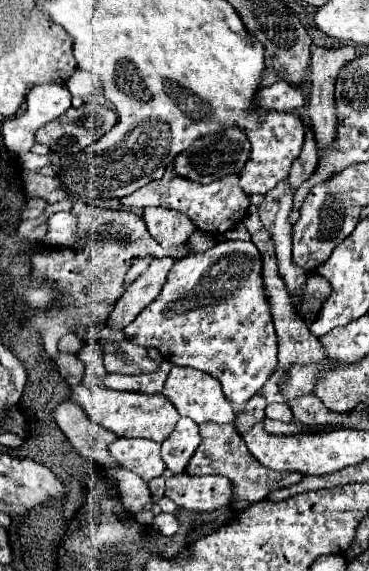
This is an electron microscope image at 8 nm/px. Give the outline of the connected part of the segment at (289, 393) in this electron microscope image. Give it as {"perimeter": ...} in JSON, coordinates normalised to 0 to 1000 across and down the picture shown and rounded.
{"perimeter":[[[794,639],[789,643],[789,660],[783,667],[762,678],[762,692],[783,702],[810,699],[821,692],[843,692],[854,674],[864,667],[859,646],[854,643],[821,643],[821,639]]]}

